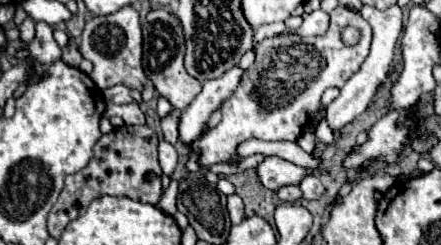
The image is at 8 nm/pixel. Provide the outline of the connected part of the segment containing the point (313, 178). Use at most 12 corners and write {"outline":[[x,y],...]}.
{"outline":[[309,171],[299,189],[305,201],[319,199],[323,185],[319,177]]}

